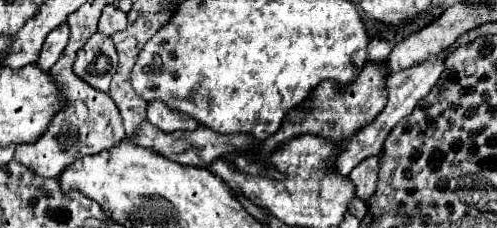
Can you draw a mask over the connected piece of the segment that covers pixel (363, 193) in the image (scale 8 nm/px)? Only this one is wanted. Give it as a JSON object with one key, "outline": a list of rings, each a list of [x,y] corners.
{"outline":[[[375,155],[363,159],[351,173],[349,173],[349,181],[355,185],[355,195],[363,201],[367,201],[371,197],[371,191],[375,191],[375,179],[377,179],[377,171],[379,171],[379,161]]]}

